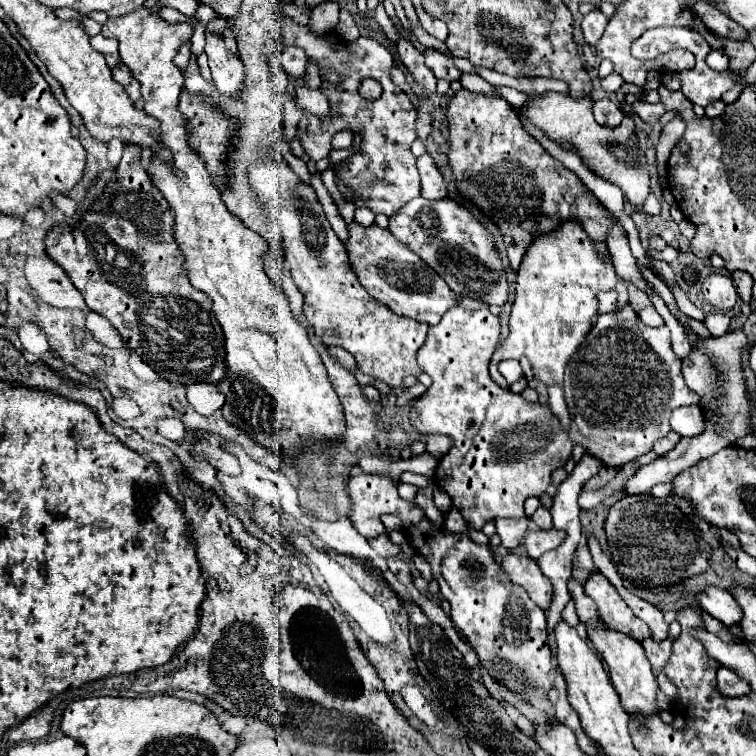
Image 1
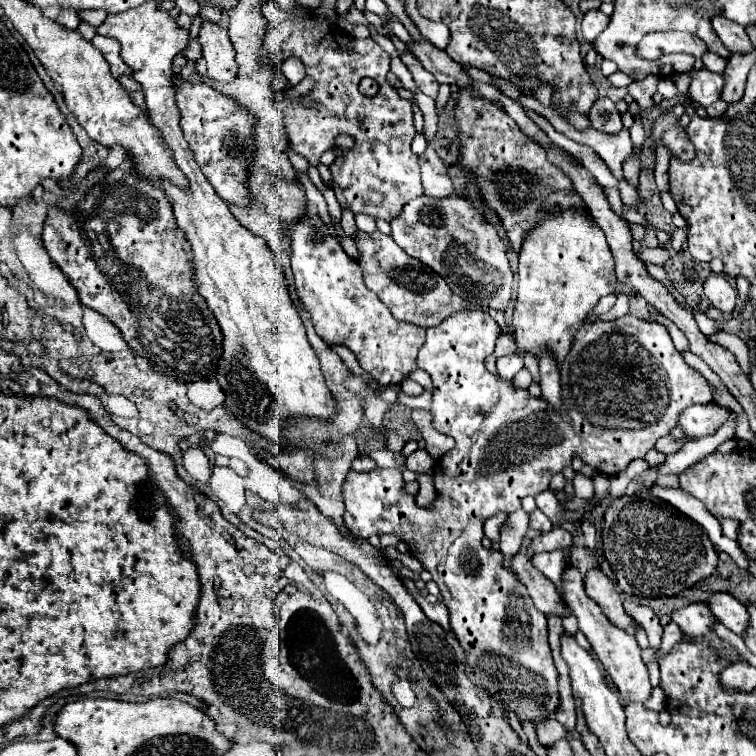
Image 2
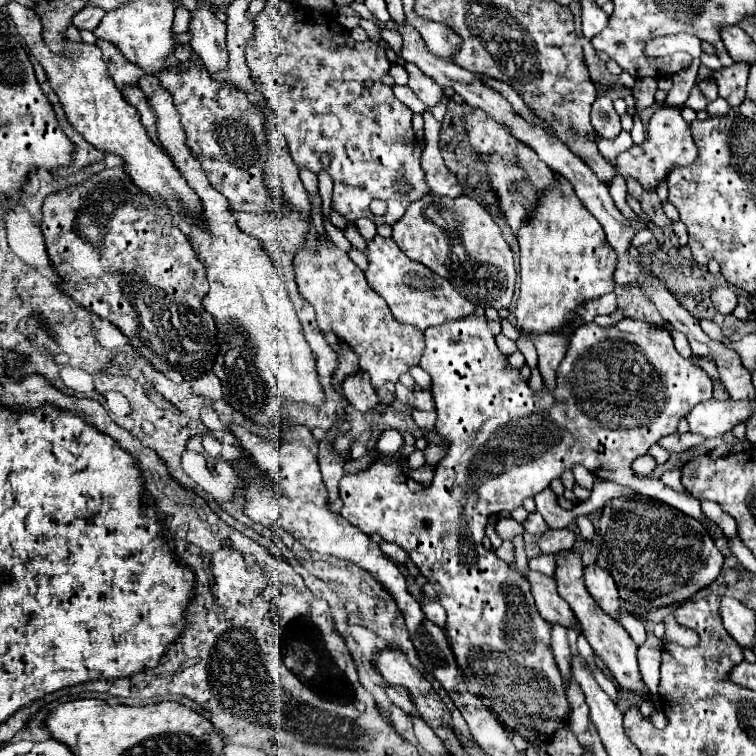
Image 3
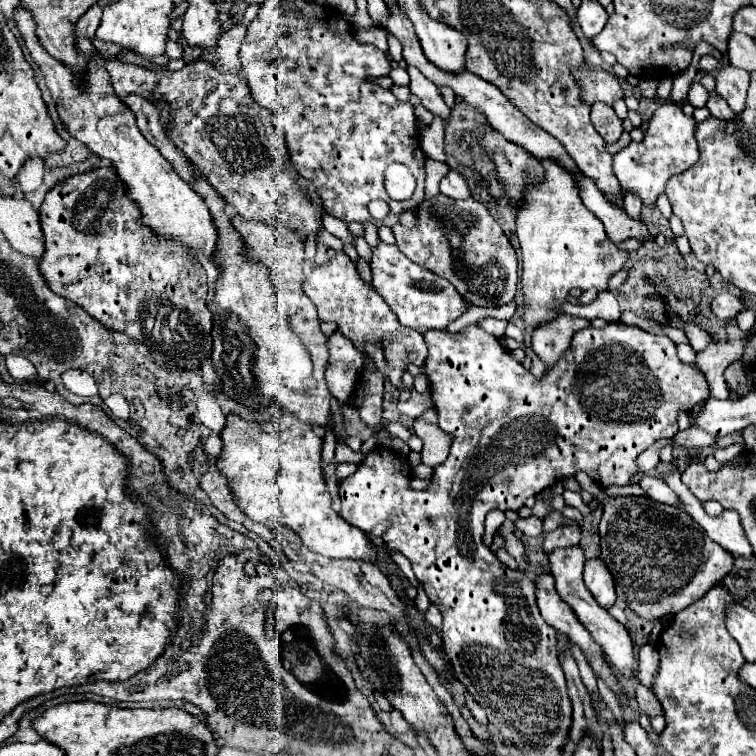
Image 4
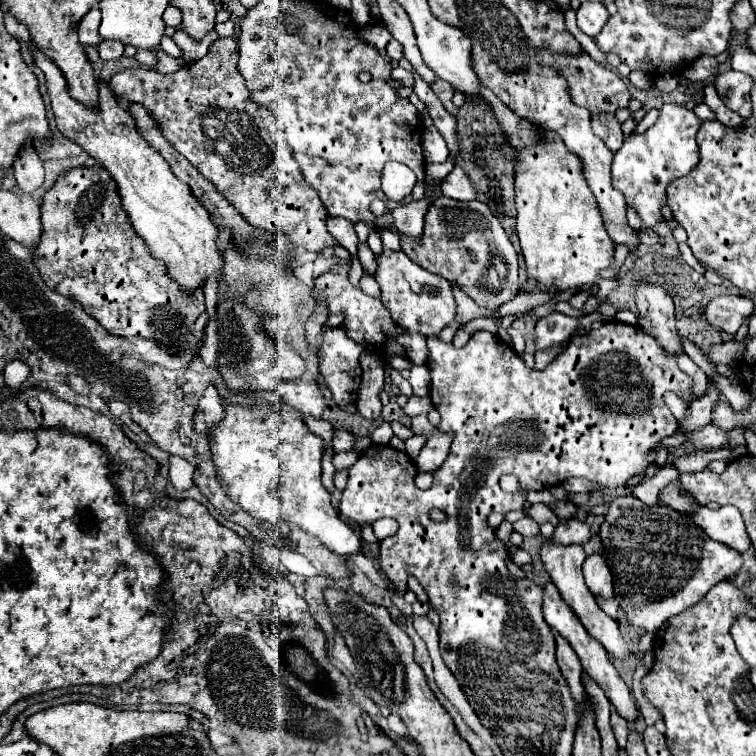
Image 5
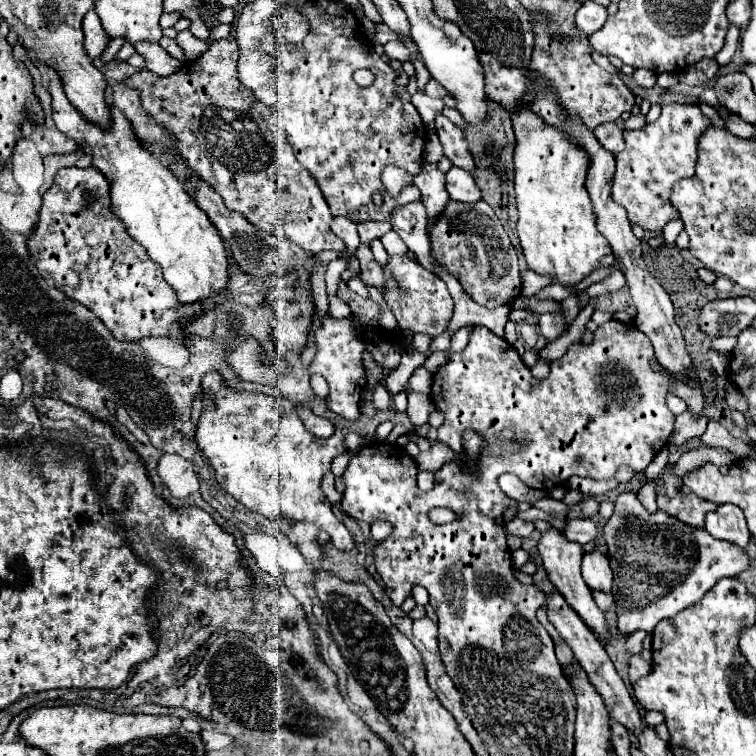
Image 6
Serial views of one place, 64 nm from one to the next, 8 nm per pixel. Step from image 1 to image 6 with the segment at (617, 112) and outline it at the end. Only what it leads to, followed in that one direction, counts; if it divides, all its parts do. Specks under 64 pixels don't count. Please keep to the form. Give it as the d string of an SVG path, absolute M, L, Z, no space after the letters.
M604 122L594 130L594 136L598 138L600 144L604 144L606 150L610 150L612 154L622 152L624 148L624 138L622 138L622 130L616 126L616 122Z

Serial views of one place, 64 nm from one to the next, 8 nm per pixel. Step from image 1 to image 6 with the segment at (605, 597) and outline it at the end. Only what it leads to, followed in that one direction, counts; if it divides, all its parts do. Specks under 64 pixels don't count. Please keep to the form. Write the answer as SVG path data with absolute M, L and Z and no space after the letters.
M592 550L584 554L582 560L582 576L590 590L600 590L610 594L612 590L612 570L608 564L608 558L600 550Z

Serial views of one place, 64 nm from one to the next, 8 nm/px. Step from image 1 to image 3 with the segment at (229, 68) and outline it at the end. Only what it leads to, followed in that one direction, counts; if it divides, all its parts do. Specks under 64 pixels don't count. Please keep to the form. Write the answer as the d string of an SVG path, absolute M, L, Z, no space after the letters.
M198 2L198 8L192 12L190 20L192 42L190 46L202 58L210 74L224 72L228 66L228 48L226 48L226 24L220 22L208 4Z

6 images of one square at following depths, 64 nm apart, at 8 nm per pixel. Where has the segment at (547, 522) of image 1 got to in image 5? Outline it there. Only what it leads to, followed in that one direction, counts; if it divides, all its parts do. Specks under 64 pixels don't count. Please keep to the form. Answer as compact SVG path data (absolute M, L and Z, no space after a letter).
M522 518L522 520L514 522L512 526L514 526L514 530L520 532L522 536L538 536L538 534L540 534L540 526L538 526L538 522L534 522L532 518Z

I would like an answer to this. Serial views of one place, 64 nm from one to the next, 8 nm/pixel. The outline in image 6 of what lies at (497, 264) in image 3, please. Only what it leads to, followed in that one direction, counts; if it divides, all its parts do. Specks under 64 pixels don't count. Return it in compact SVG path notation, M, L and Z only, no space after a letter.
M450 200L440 216L428 226L430 252L438 266L450 272L462 284L464 292L486 308L508 304L516 294L520 296L520 274L516 250L510 244L494 210L484 202L464 204Z

